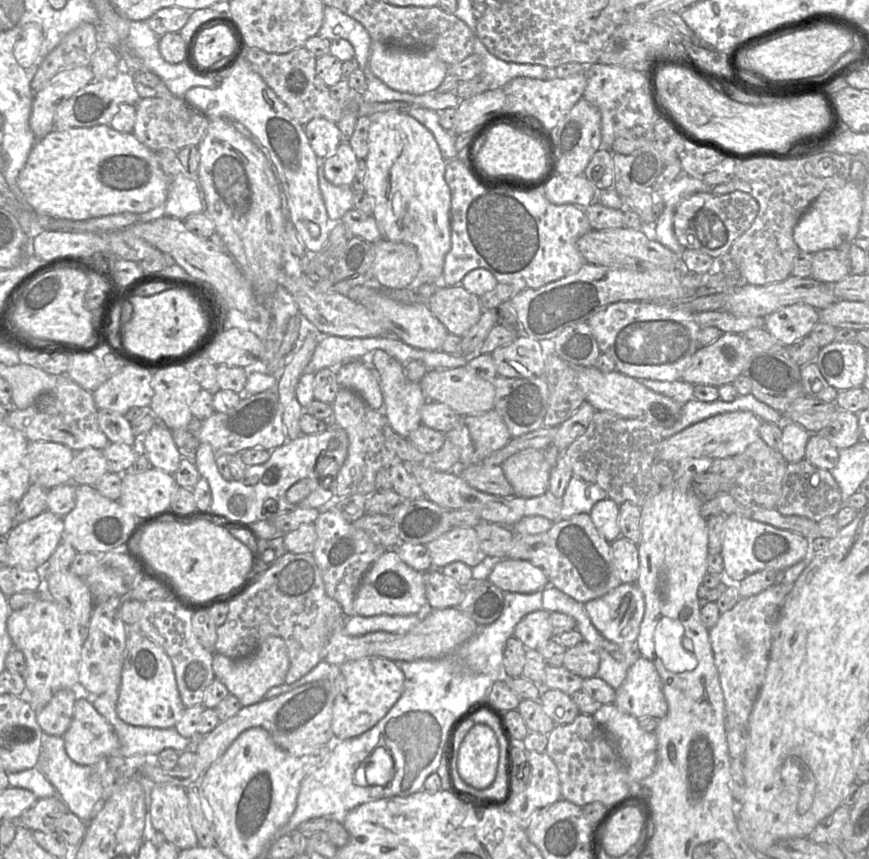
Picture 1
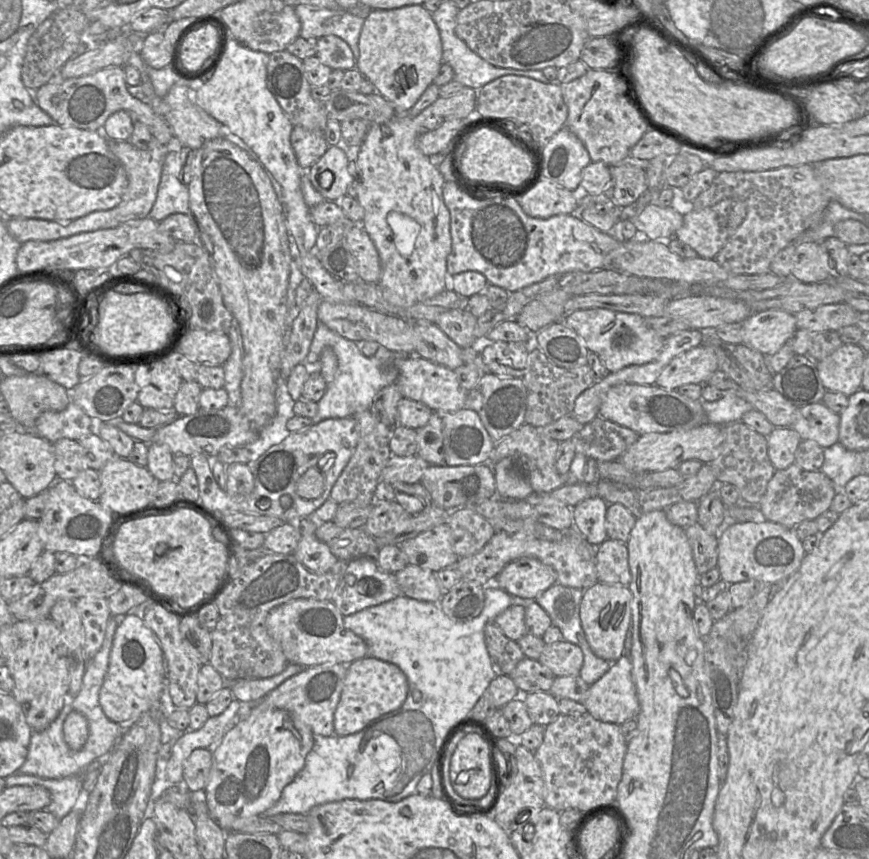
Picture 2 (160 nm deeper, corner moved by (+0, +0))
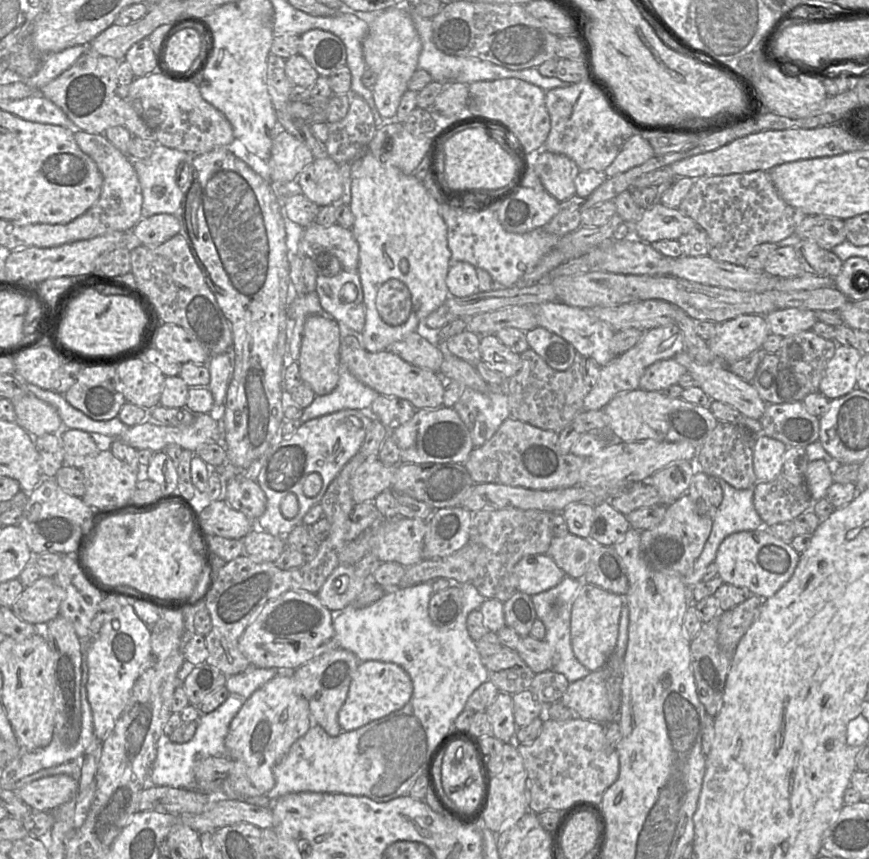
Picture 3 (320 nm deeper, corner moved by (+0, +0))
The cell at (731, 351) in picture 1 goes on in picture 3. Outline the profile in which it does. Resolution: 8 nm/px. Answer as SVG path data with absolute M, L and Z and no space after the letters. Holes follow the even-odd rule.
M674 357L660 360L645 369L639 388L646 391L660 391L677 384L685 373L688 373L687 369Z

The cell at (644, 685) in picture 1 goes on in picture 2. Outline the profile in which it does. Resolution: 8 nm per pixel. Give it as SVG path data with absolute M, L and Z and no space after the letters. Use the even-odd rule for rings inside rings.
M626 655L611 664L610 669L590 685L583 701L587 713L595 719L621 726L636 719L640 712L632 661Z

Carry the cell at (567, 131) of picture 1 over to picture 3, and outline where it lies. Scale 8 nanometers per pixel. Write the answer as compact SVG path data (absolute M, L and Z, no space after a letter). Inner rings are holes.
M541 150L534 156L533 166L543 189L560 203L576 194L575 178L579 174L580 169L569 157Z

